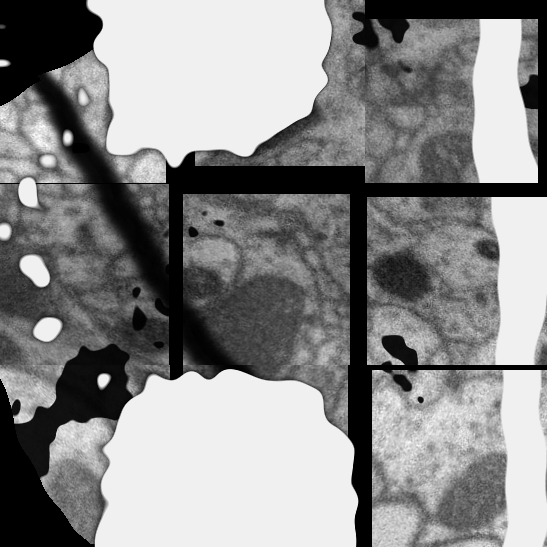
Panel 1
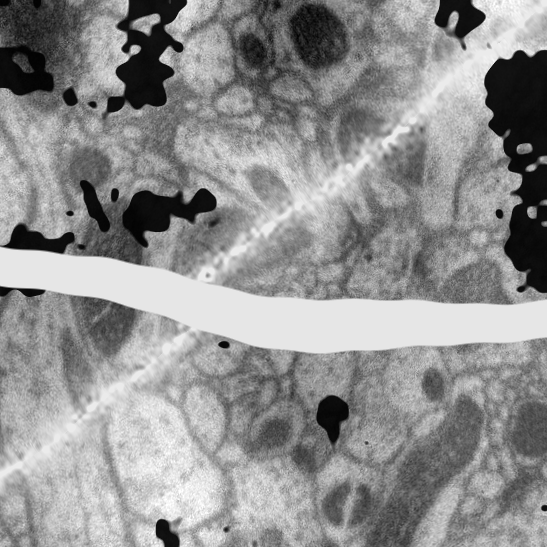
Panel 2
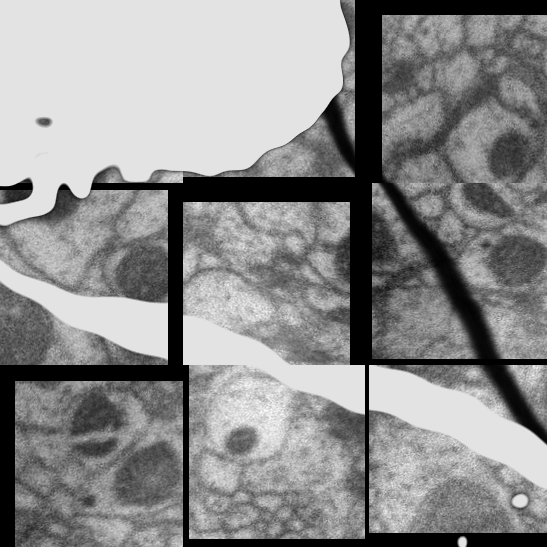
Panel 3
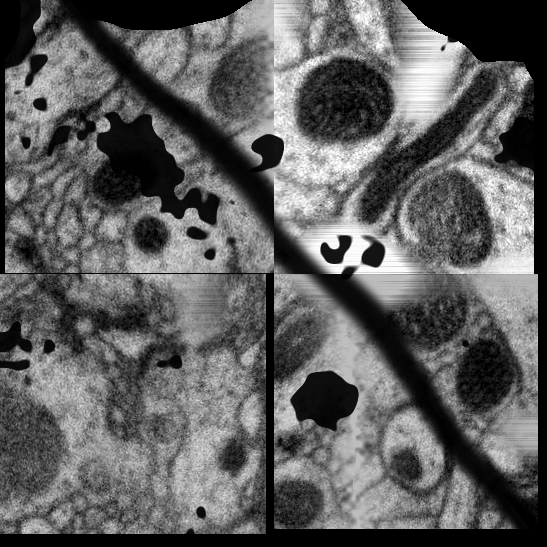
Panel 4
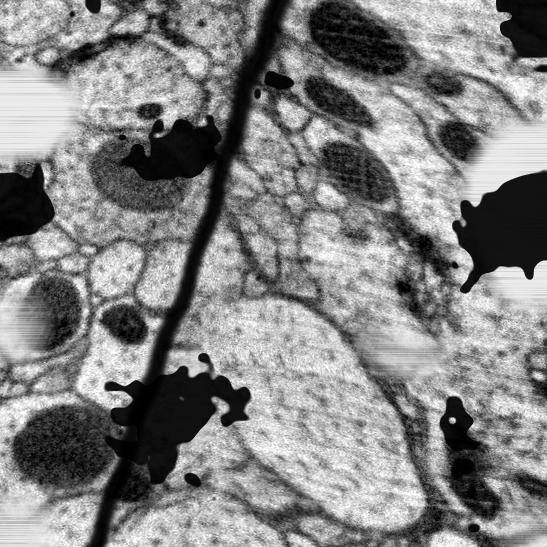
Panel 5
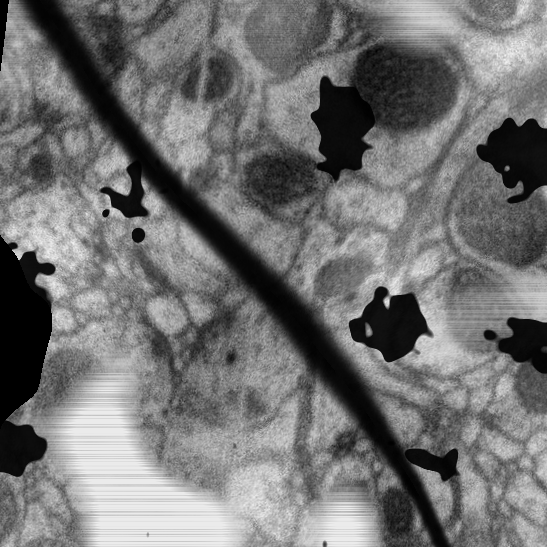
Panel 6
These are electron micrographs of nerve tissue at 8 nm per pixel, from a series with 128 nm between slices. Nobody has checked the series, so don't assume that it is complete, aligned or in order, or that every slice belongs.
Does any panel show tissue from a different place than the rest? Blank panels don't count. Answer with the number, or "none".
5

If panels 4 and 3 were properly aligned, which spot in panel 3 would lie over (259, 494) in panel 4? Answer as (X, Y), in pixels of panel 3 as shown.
(501, 287)

